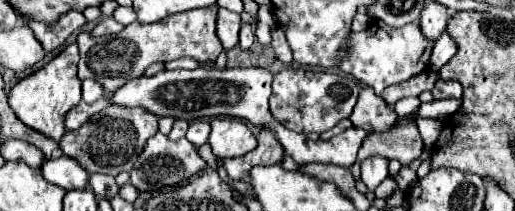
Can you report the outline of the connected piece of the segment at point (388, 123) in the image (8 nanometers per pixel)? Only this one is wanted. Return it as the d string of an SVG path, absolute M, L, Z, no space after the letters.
M365 87L361 89L355 111L349 115L349 119L353 127L365 129L369 133L379 133L391 129L399 121L399 115L391 105L387 105L379 95L375 95L371 87Z

